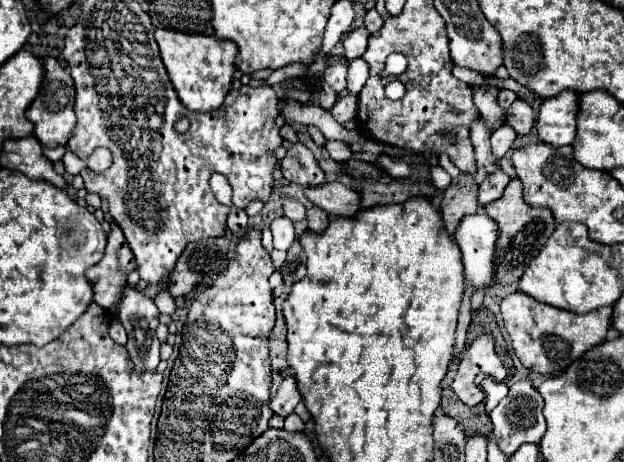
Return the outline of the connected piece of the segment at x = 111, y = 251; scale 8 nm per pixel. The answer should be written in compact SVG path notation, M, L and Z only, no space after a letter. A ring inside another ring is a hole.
M112 224L108 234L108 244L102 260L88 268L88 280L96 290L96 304L106 310L116 310L122 300L122 288L126 286L126 276L136 270L134 254L124 238L118 224Z

